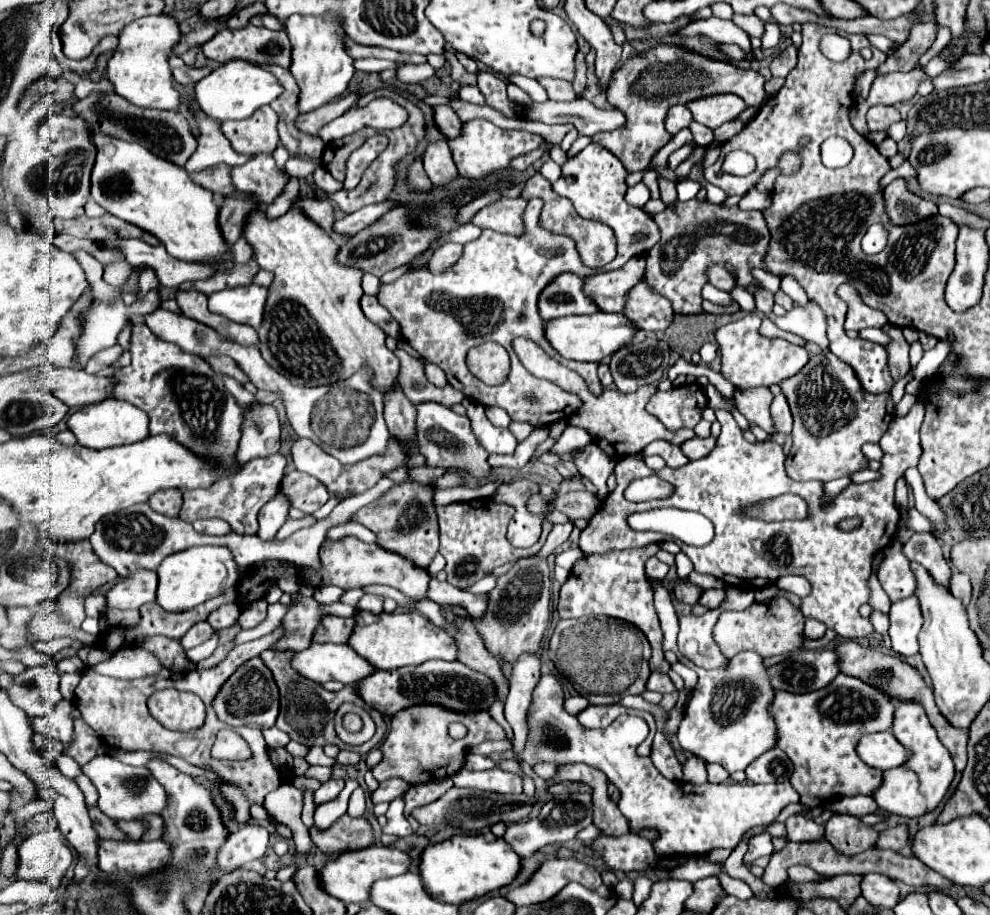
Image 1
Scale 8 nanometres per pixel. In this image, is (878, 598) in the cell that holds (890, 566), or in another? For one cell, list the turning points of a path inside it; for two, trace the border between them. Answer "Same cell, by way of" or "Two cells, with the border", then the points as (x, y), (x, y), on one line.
Two cells, with the border (875, 573), (878, 577), (878, 580), (880, 581), (880, 584), (882, 585), (882, 588), (885, 590), (885, 593), (887, 593), (889, 599), (892, 602)

